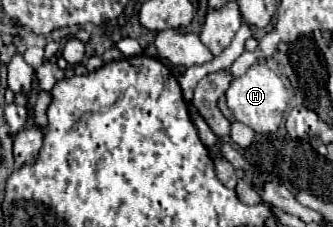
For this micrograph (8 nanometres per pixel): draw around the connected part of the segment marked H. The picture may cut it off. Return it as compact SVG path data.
M253 64L247 70L247 74L243 74L241 78L235 78L229 90L225 92L225 96L227 96L227 106L233 112L235 120L247 124L257 134L277 132L283 120L283 112L289 102L289 90L281 82L281 78L275 72L271 72L267 66L261 66L261 64Z

